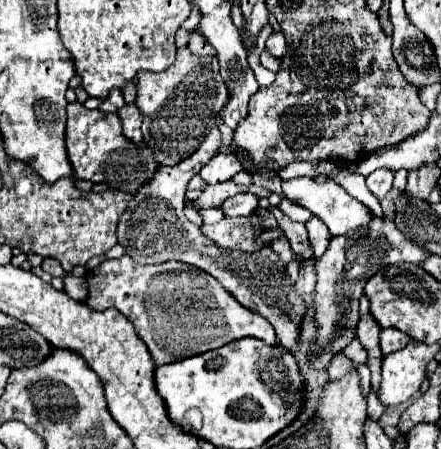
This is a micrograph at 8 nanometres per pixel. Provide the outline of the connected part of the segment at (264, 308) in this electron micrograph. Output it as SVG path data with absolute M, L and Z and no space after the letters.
M214 125L214 129L208 133L208 137L202 141L202 145L192 157L180 161L180 165L174 167L160 167L160 173L156 173L156 177L148 181L148 185L144 185L140 193L134 195L128 211L124 211L124 215L120 217L116 231L118 243L124 245L126 253L140 265L164 263L174 259L204 269L208 275L218 279L222 287L232 293L246 309L252 309L254 313L266 317L276 329L278 343L288 351L294 351L300 345L302 319L306 315L308 303L296 291L296 285L288 279L286 265L276 255L276 251L272 247L264 247L258 253L224 249L204 237L200 227L184 217L186 185L200 171L200 167L204 167L218 153L220 139L220 131Z

